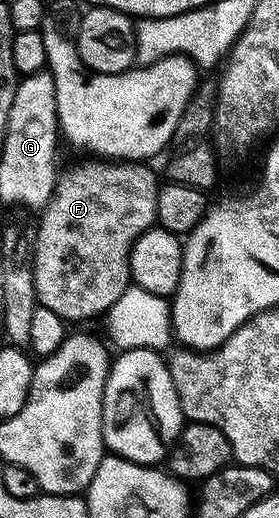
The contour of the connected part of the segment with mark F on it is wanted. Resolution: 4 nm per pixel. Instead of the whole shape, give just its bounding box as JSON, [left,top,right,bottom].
[30,160,161,323]

